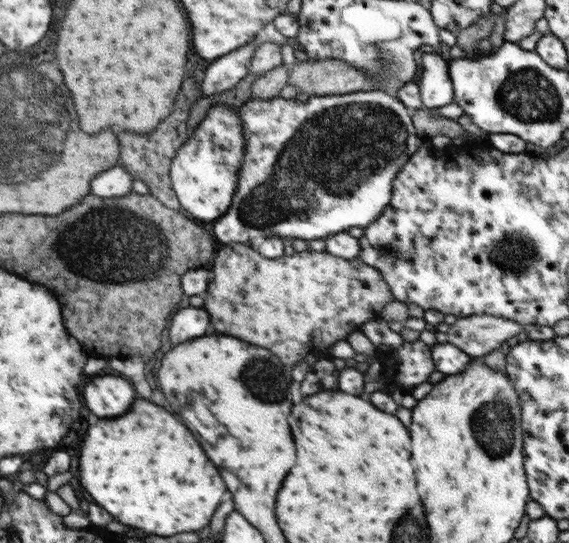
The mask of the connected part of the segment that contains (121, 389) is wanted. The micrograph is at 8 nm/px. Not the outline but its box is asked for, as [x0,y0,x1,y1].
[83,377,133,417]

